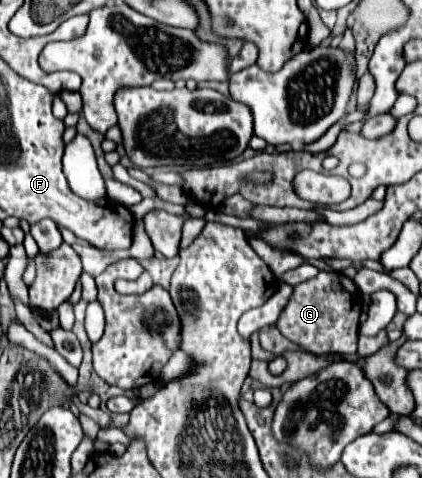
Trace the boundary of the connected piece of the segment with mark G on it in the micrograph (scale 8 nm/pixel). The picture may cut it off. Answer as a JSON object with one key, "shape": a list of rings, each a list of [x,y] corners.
{"shape":[[[319,272],[319,276],[295,286],[293,296],[277,320],[277,328],[299,348],[323,356],[341,354],[353,356],[357,352],[357,328],[361,314],[361,294],[351,278],[341,272]]]}

